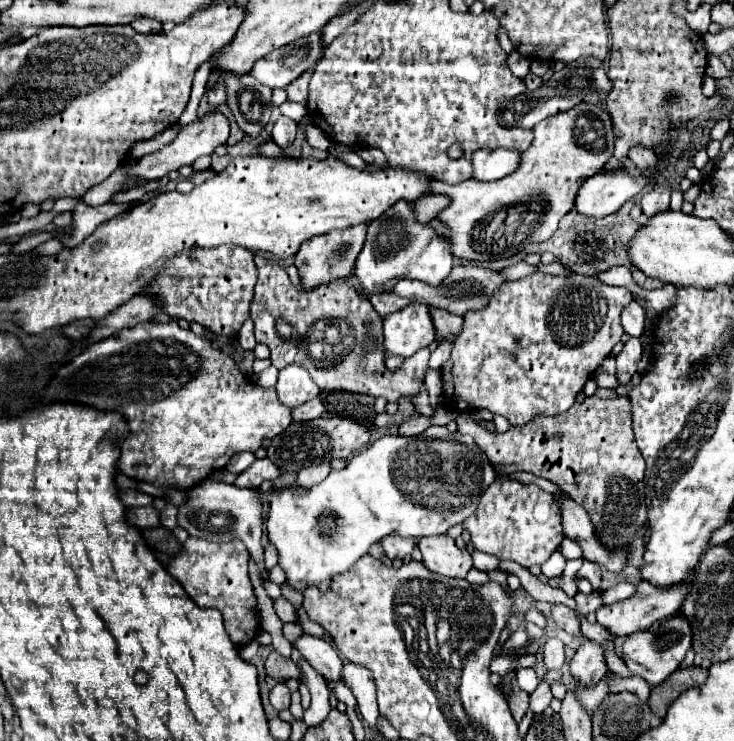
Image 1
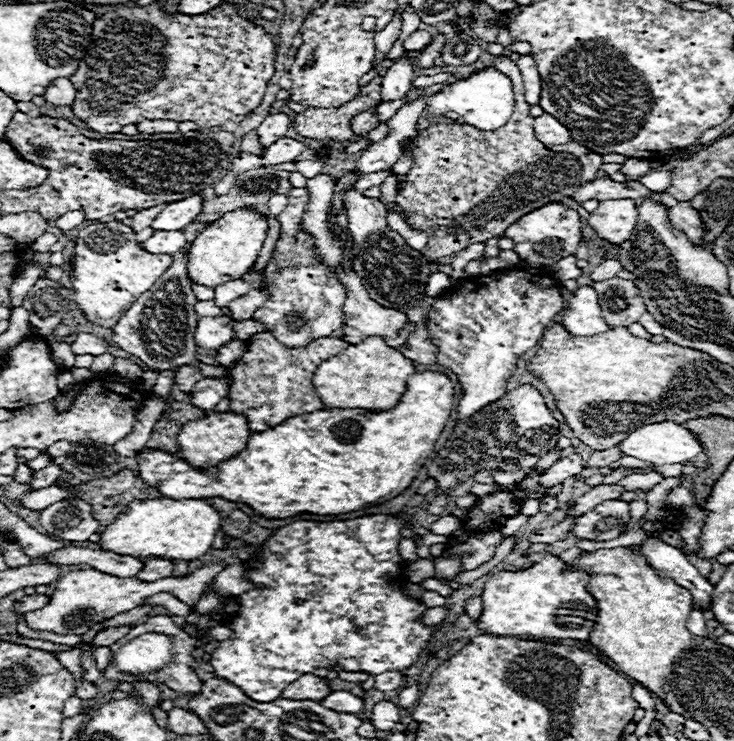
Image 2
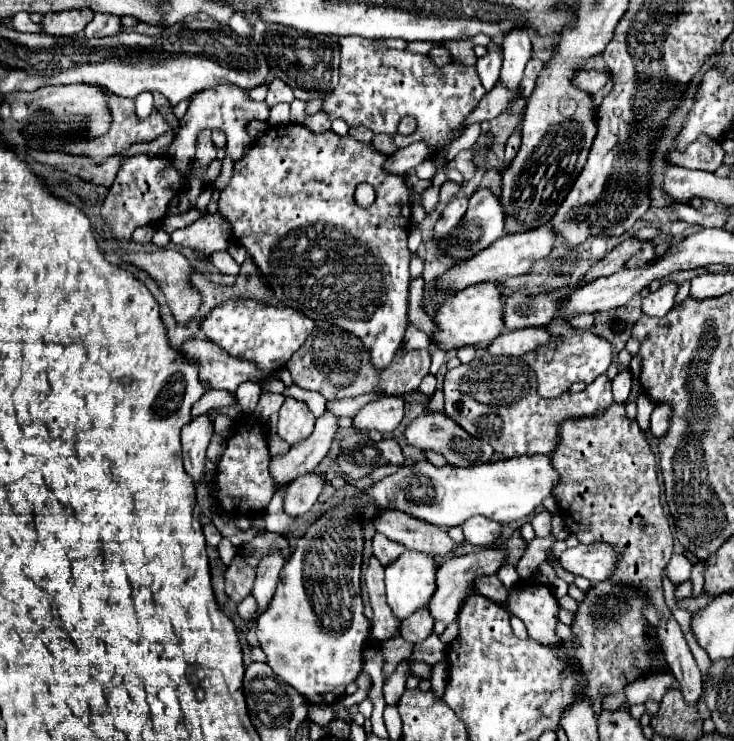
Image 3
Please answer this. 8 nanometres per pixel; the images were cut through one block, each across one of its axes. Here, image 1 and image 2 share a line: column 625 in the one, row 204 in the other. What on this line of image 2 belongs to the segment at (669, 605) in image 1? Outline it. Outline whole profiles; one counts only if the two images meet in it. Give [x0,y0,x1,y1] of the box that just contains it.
[588,200,638,244]

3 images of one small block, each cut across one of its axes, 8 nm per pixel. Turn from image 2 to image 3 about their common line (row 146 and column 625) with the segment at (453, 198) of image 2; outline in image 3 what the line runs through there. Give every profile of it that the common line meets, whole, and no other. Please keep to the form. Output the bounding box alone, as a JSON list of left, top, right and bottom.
[550,402,702,704]

